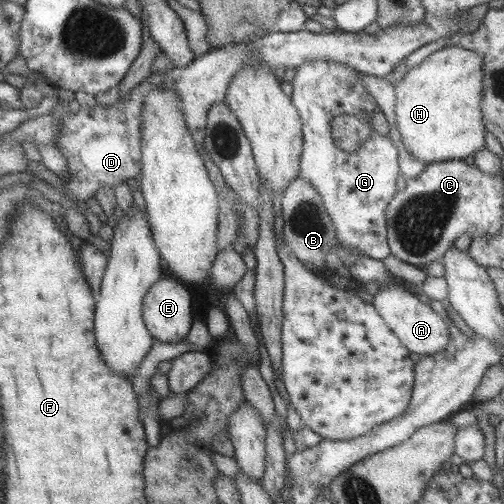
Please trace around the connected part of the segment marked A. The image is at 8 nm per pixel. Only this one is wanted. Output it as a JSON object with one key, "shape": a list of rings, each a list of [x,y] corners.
{"shape":[[[405,283],[385,286],[374,293],[374,308],[378,314],[386,321],[392,332],[401,339],[401,343],[414,354],[422,356],[433,356],[437,352],[442,352],[450,342],[448,325],[446,321],[432,310],[430,305],[422,302],[417,295],[413,293],[410,286]]]}

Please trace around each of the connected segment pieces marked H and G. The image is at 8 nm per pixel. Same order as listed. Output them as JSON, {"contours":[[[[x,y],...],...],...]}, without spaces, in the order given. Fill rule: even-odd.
{"contours":[[[[460,46],[442,48],[419,65],[412,66],[396,86],[397,128],[407,151],[426,164],[451,160],[463,160],[484,148],[487,128],[484,125],[481,107],[484,94],[484,56],[464,50]]],[[[308,60],[297,68],[292,82],[292,102],[298,110],[303,125],[303,153],[298,176],[307,180],[322,195],[328,214],[336,227],[339,243],[348,253],[356,253],[360,257],[369,257],[384,261],[391,255],[387,241],[386,207],[397,193],[396,182],[402,175],[398,167],[398,149],[389,136],[382,137],[374,129],[365,143],[352,153],[340,150],[332,141],[331,121],[339,115],[360,116],[372,121],[373,113],[378,107],[374,97],[368,93],[362,81],[358,79],[358,72],[344,64],[336,64],[331,60]]]]}

